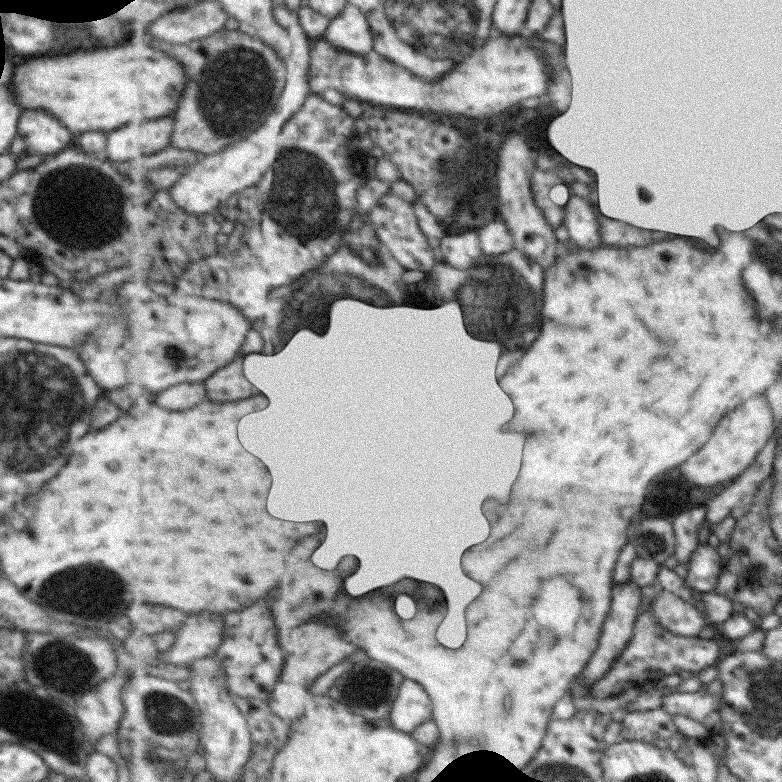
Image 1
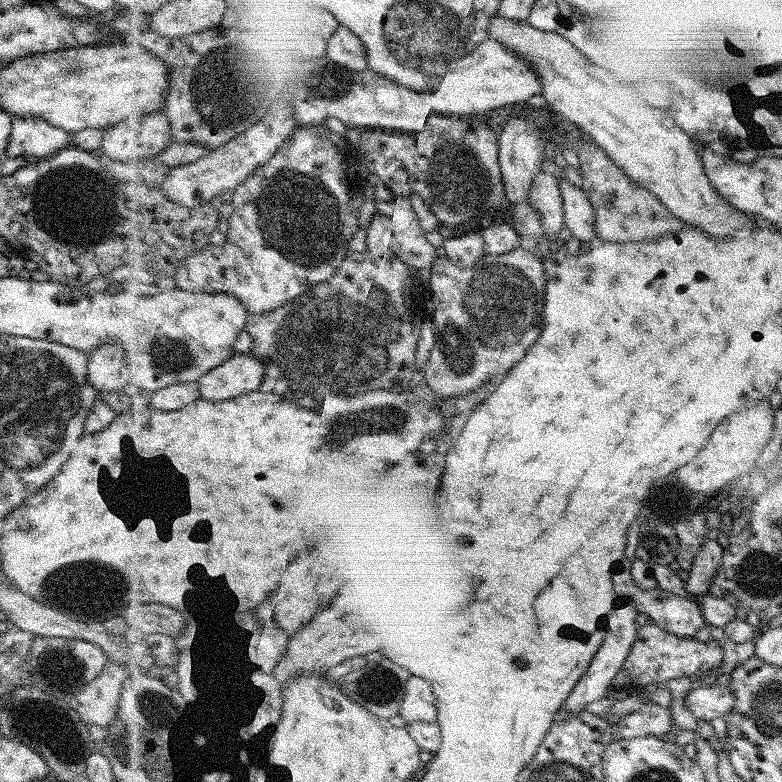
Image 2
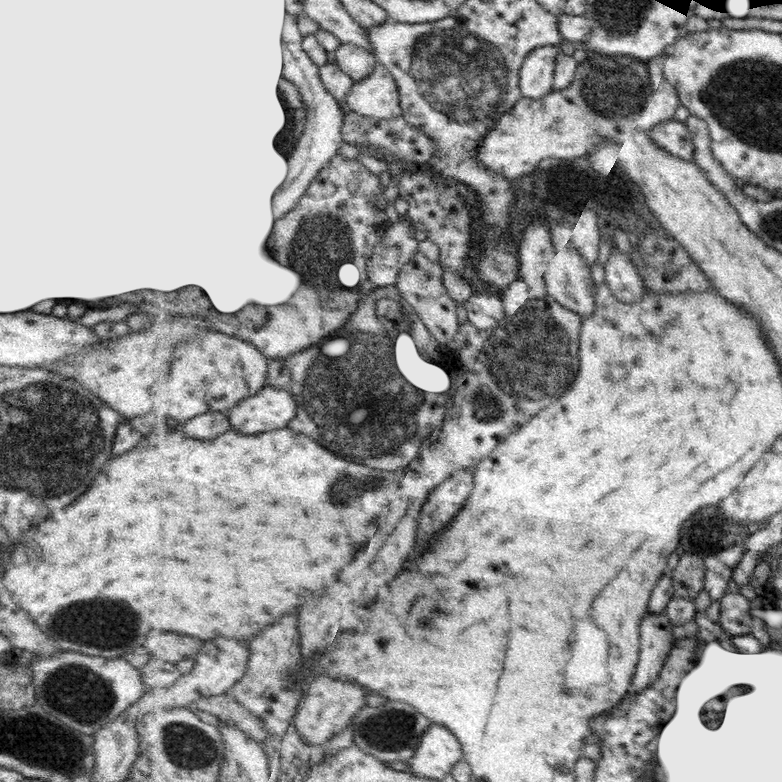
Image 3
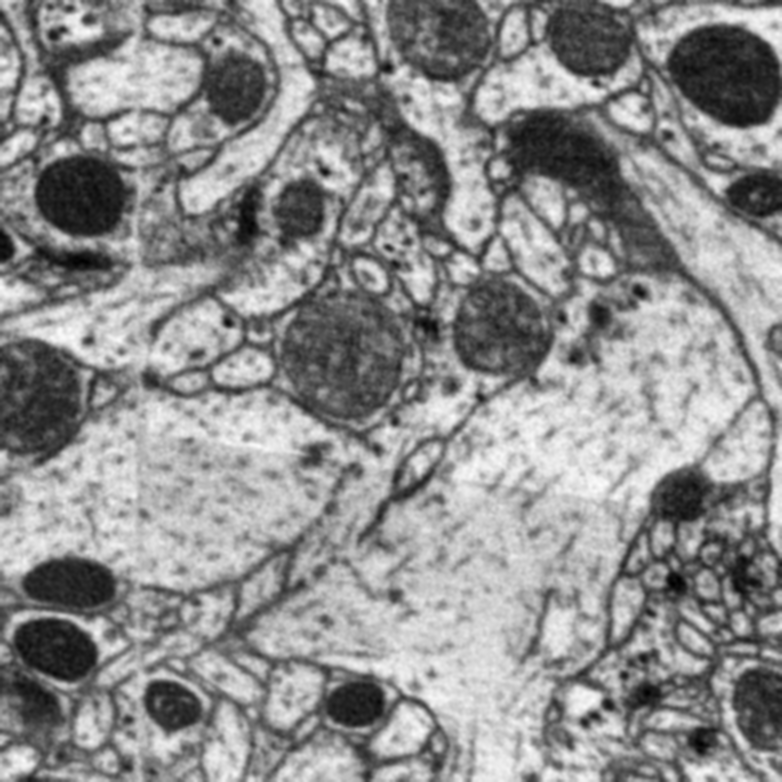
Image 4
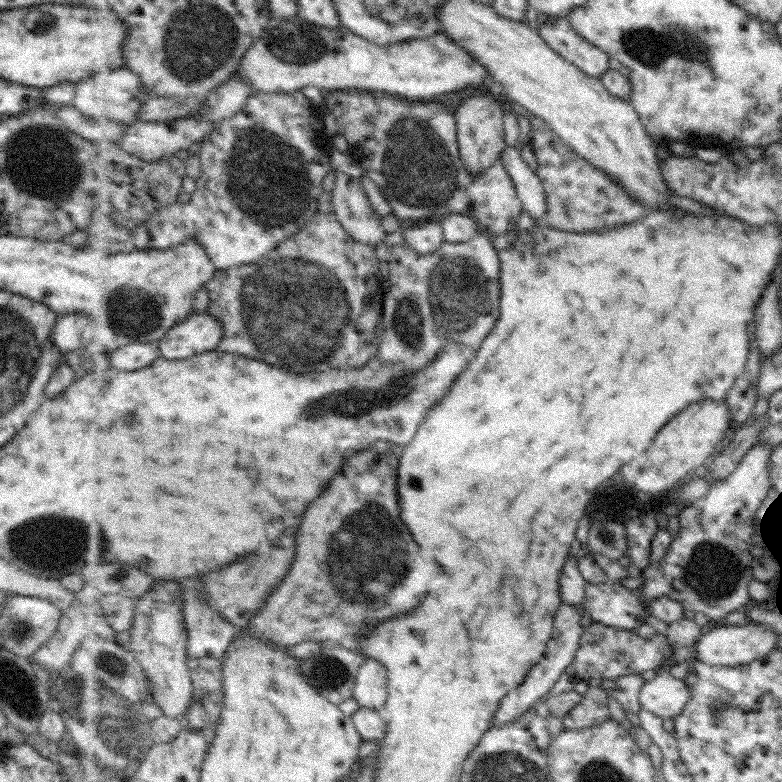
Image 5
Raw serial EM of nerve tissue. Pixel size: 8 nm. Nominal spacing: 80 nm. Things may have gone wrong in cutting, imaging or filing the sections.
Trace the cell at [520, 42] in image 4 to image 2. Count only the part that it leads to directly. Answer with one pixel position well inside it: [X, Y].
[518, 4]

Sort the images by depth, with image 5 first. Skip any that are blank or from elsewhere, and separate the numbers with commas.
5, 2, 1, 3, 4

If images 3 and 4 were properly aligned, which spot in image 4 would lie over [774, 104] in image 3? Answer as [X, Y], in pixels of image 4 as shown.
[740, 73]

